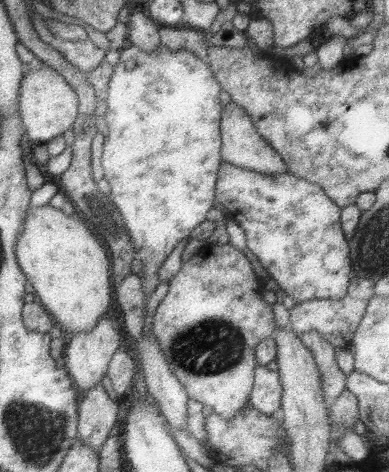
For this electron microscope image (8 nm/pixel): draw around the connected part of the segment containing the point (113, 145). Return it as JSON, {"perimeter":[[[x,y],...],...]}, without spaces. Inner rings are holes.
{"perimeter":[[[125,46],[119,50],[119,62],[113,66],[107,94],[107,112],[103,114],[109,126],[109,134],[103,144],[103,172],[105,180],[111,186],[111,202],[119,210],[125,230],[133,242],[137,258],[143,262],[143,296],[149,298],[157,282],[157,268],[175,248],[175,244],[187,236],[191,230],[205,222],[207,210],[213,208],[215,200],[215,182],[217,172],[223,162],[221,158],[221,112],[219,104],[221,84],[211,74],[211,68],[205,66],[189,50],[169,50],[159,46],[153,52],[143,52],[137,46]],[[133,62],[131,68],[127,64]]]}

